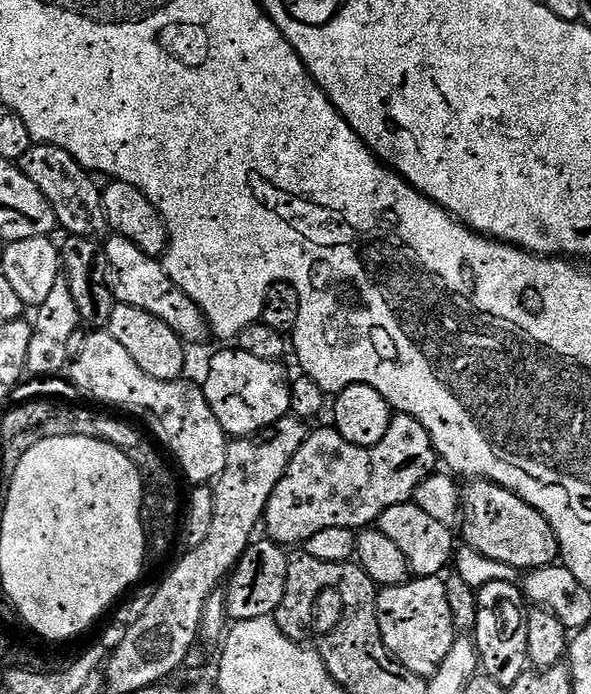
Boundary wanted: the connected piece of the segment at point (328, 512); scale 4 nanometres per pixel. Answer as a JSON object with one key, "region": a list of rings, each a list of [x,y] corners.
{"region":[[[396,414],[388,428],[386,438],[376,444],[376,452],[368,449],[356,452],[358,446],[346,442],[335,427],[320,428],[309,431],[306,442],[294,454],[284,477],[278,482],[268,500],[262,519],[263,527],[268,527],[267,539],[281,546],[303,545],[304,541],[314,538],[314,534],[322,534],[322,530],[335,528],[367,529],[379,521],[381,514],[392,506],[409,503],[415,497],[418,486],[437,471],[438,457],[432,445],[430,434],[422,423],[414,417]]]}

